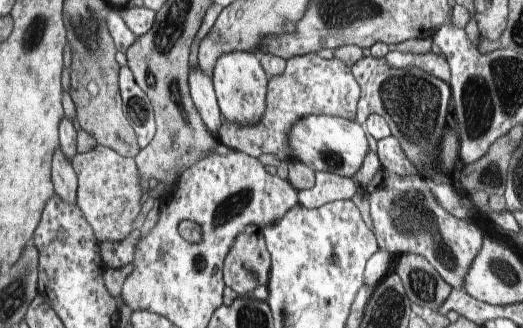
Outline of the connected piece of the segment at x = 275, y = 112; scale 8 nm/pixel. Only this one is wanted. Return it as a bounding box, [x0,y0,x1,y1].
[218,52,362,160]

